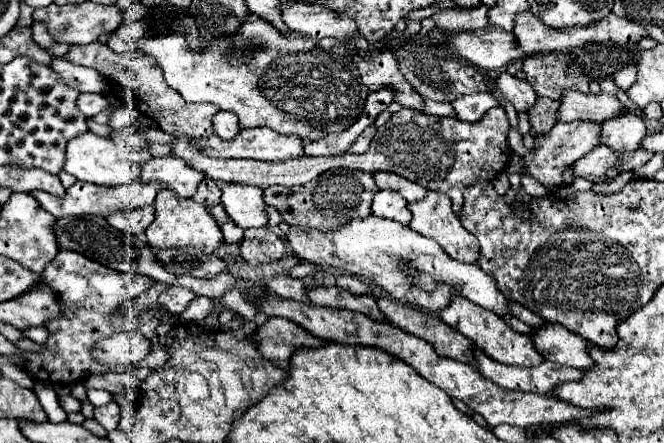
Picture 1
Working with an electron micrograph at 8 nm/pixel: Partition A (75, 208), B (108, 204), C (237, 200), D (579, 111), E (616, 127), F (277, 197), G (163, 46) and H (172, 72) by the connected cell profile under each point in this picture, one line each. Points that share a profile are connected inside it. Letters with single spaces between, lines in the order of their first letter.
A B
C
D
E
F
G H

